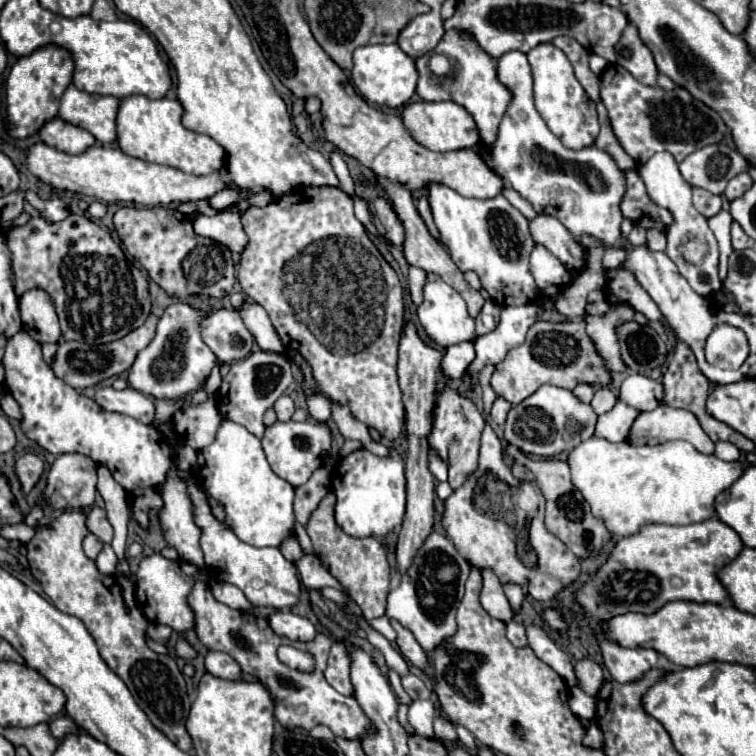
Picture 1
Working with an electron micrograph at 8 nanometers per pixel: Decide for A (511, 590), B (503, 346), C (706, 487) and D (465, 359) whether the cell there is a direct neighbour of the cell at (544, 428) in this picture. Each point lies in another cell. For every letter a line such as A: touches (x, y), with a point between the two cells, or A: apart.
A: apart
B: apart
C: touches (580, 443)
D: apart

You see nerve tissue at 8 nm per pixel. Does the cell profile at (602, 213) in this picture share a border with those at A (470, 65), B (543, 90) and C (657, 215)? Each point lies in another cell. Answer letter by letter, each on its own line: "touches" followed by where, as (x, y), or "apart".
A: touches (507, 107)
B: touches (542, 117)
C: touches (622, 195)

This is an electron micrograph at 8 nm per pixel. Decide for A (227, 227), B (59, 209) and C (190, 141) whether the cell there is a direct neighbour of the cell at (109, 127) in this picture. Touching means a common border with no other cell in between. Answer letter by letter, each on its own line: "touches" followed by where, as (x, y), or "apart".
A: apart
B: apart
C: touches (116, 121)

